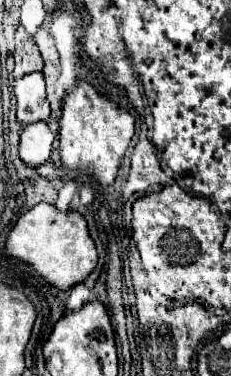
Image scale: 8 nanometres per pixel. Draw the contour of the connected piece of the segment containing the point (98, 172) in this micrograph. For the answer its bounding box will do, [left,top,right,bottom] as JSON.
[58,81,134,187]

